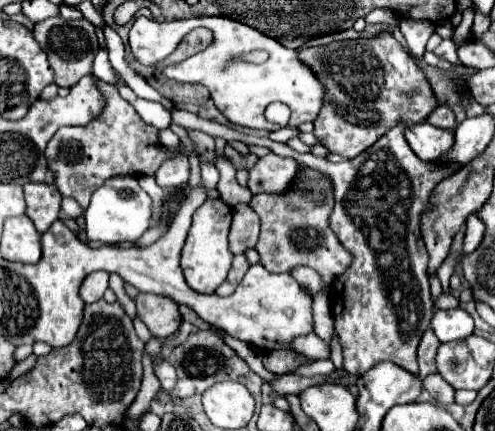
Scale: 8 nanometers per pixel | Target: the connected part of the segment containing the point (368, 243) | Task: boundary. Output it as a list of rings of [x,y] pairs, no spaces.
[[[175,108],[171,116],[173,123],[186,130],[200,130],[214,138],[238,140],[266,147],[282,157],[299,159],[303,165],[325,173],[333,181],[335,207],[329,217],[329,227],[339,237],[339,243],[353,255],[353,263],[329,285],[335,331],[343,347],[343,367],[353,375],[363,375],[373,365],[391,361],[419,375],[417,347],[433,313],[427,279],[429,257],[423,249],[423,241],[419,241],[419,213],[423,213],[427,193],[443,179],[443,173],[415,157],[403,137],[405,127],[391,129],[355,159],[331,163],[325,157],[311,153],[301,155],[267,136],[242,134],[228,125],[207,121],[185,110]]]

